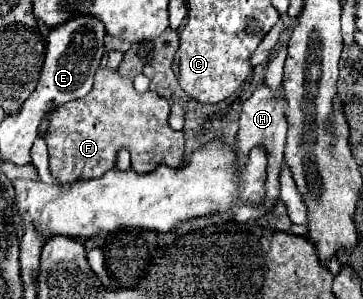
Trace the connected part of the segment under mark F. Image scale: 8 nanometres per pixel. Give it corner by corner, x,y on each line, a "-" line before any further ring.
101,67
95,73
95,83
93,89
77,101
71,101
63,107
57,107
49,115
49,127
43,135
47,147
49,147
49,173
59,179
61,183
73,181
77,177
101,177
105,171
113,169
117,165
117,151
127,149
131,153
131,163
133,171
147,173
153,171
157,165
169,165
169,167
179,167
183,161
183,133
173,131
167,125
169,117
169,103
159,97
155,91
145,91
137,93
133,87
133,79
127,79
119,75
117,69
111,67

